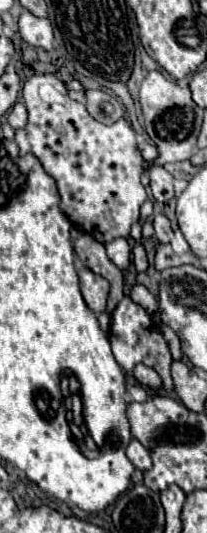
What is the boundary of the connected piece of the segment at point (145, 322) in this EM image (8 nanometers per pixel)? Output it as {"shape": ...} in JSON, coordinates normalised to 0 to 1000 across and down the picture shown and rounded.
{"shape":[[[599,555],[570,567],[560,582],[541,585],[522,634],[531,634],[531,645],[541,645],[541,660],[551,660],[560,679],[599,690],[599,698],[618,705],[638,705],[657,683],[705,683],[705,687],[725,687],[725,690],[744,690],[763,698],[763,705],[792,717],[802,735],[831,735],[831,728],[841,728],[841,717],[821,709],[821,679],[831,679],[831,668],[812,660],[812,645],[802,645],[792,630],[773,627],[763,612],[744,608],[744,600],[705,589],[705,582],[686,574],[667,574],[667,570],[647,570],[618,555]]]}

